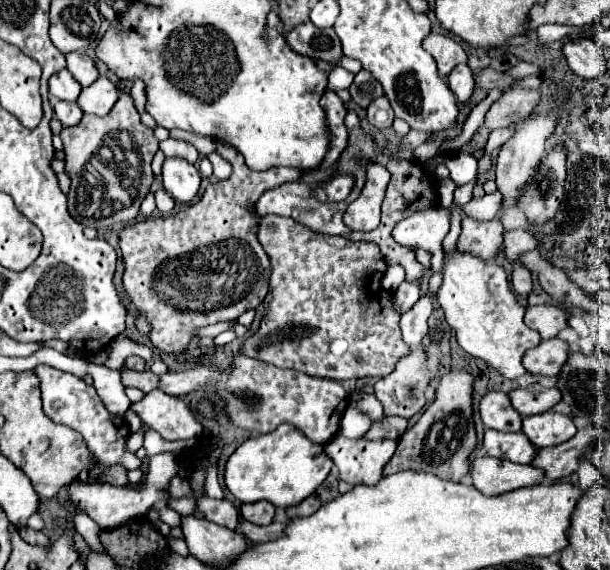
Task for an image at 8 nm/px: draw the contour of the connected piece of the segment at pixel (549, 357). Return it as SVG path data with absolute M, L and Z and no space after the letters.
M556 337L528 349L522 363L524 363L524 369L532 375L554 377L560 373L560 367L566 363L566 359L568 359L568 343Z

